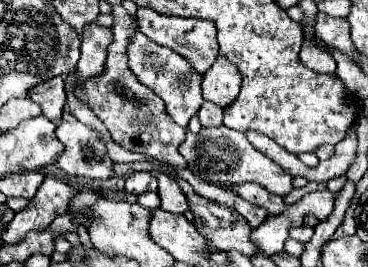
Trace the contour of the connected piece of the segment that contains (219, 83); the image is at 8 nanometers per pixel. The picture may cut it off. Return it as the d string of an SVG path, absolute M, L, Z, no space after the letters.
M221 55L203 75L203 83L201 83L203 97L207 101L217 103L219 107L227 107L237 97L239 87L241 87L241 73Z

